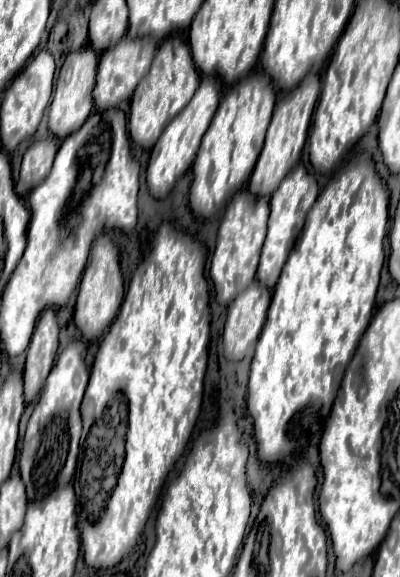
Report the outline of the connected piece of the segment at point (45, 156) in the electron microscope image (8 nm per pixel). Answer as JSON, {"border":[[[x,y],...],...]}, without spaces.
{"border":[[[46,139],[46,141],[36,141],[30,145],[22,159],[22,169],[20,169],[20,179],[16,183],[16,191],[20,197],[26,197],[28,191],[38,187],[50,173],[54,157],[58,151],[58,141],[56,139]]]}

